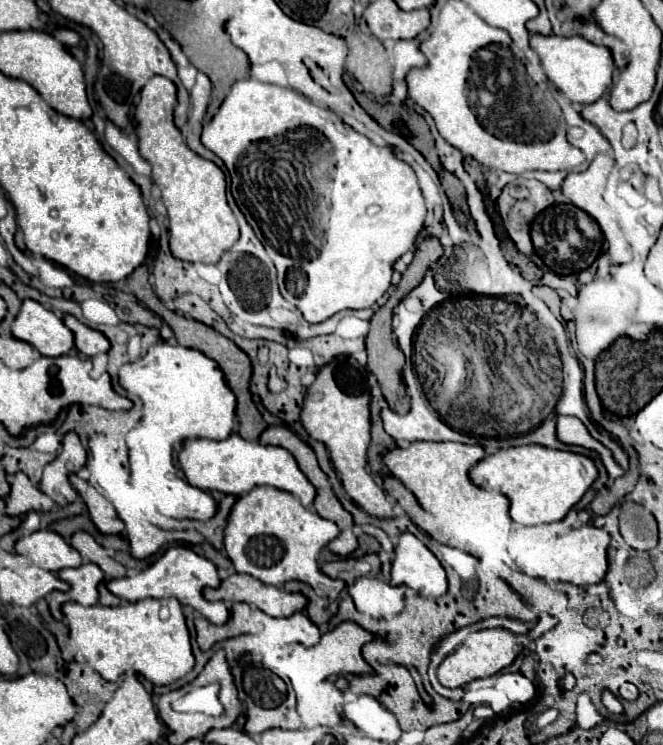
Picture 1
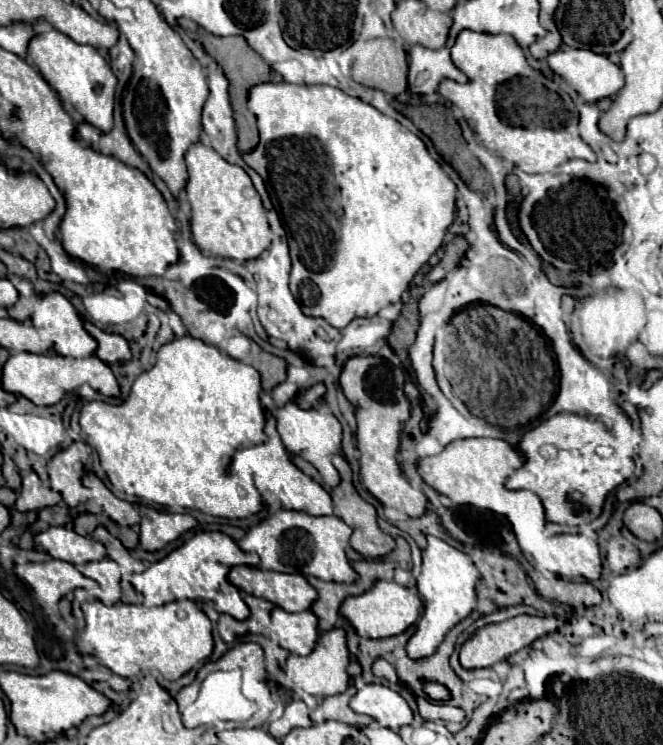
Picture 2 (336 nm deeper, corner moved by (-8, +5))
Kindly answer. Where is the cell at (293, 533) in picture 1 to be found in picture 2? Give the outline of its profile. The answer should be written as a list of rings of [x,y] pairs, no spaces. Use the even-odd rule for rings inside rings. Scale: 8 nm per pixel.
[[[278,511],[272,517],[264,519],[252,527],[246,537],[240,541],[240,549],[260,555],[260,569],[312,575],[322,581],[354,583],[358,579],[346,557],[346,545],[352,535],[352,529],[338,517],[314,517],[298,511]]]

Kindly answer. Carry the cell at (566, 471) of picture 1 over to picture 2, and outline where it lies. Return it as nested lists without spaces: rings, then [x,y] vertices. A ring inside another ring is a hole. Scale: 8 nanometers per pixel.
[[[558,413],[542,421],[522,437],[522,445],[518,445],[518,449],[526,455],[526,463],[506,479],[506,487],[536,493],[546,509],[546,519],[552,523],[578,527],[594,521],[602,513],[606,495],[634,473],[632,459],[618,453],[616,439],[608,427],[598,419],[576,413]],[[608,447],[612,454],[604,453]]]

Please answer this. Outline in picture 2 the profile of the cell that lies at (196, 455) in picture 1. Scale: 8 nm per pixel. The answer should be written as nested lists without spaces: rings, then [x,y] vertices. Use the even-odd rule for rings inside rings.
[[[269,415],[266,421],[266,435],[268,441],[262,445],[254,445],[248,449],[242,449],[234,455],[234,461],[230,465],[230,469],[234,473],[240,473],[244,469],[252,471],[254,475],[254,483],[256,489],[260,491],[264,503],[272,509],[272,511],[280,511],[280,509],[290,509],[290,511],[302,511],[308,515],[332,515],[332,499],[328,495],[326,489],[322,489],[316,481],[312,481],[308,475],[304,475],[288,457],[288,453],[284,451],[284,445],[280,443],[280,435],[276,429],[276,419]]]

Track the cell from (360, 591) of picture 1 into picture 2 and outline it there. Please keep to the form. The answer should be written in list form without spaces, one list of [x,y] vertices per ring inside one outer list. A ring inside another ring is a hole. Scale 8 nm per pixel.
[[[376,581],[370,591],[356,597],[346,597],[340,607],[340,615],[350,621],[350,625],[356,629],[360,637],[384,639],[384,637],[400,635],[410,625],[414,625],[420,617],[420,609],[422,609],[422,601],[410,589],[394,581]]]

